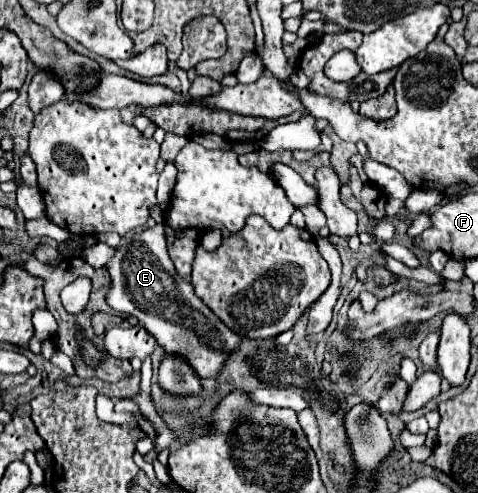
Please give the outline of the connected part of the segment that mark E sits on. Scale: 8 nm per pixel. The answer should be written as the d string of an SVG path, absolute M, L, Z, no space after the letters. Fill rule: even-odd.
M163 224L145 228L129 242L123 242L113 260L107 262L107 268L113 280L107 302L113 310L135 316L157 338L165 352L187 356L201 378L219 378L227 358L239 348L243 338L223 326L223 322L195 296L191 282L175 272L165 248Z

